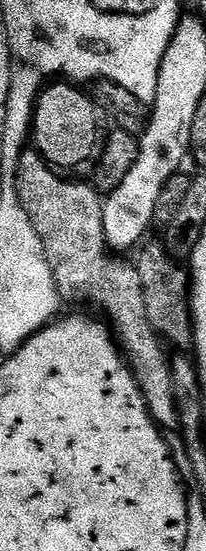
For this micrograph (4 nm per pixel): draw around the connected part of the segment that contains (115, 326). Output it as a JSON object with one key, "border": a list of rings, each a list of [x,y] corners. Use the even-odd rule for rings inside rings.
{"border":[[[27,149],[22,152],[20,166],[16,169],[16,193],[20,193],[20,205],[24,205],[24,213],[28,213],[32,229],[36,229],[44,245],[58,294],[63,300],[91,303],[103,311],[101,314],[112,328],[112,334],[130,365],[130,371],[138,382],[154,422],[159,428],[177,431],[181,415],[176,393],[173,392],[171,356],[152,321],[148,321],[148,309],[144,306],[144,285],[140,285],[137,266],[133,262],[125,263],[122,260],[125,258],[112,253],[106,241],[103,196],[89,182],[69,183],[58,175],[61,174],[55,168],[40,161],[37,150]]]}

